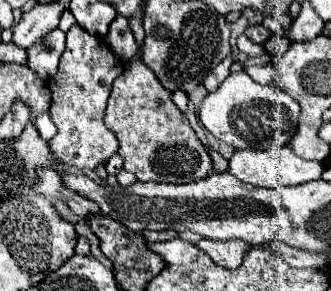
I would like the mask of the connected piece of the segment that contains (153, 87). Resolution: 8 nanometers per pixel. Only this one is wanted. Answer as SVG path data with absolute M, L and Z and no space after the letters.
M140 61L128 63L122 77L114 81L104 121L120 141L118 155L124 159L124 169L134 173L138 181L192 183L212 171L208 149L192 131L186 115L170 101L170 93L160 85L152 69Z

